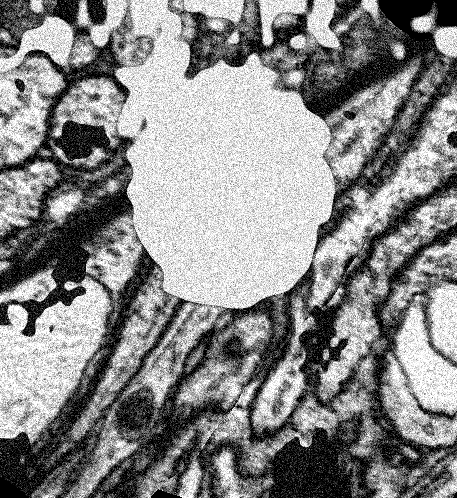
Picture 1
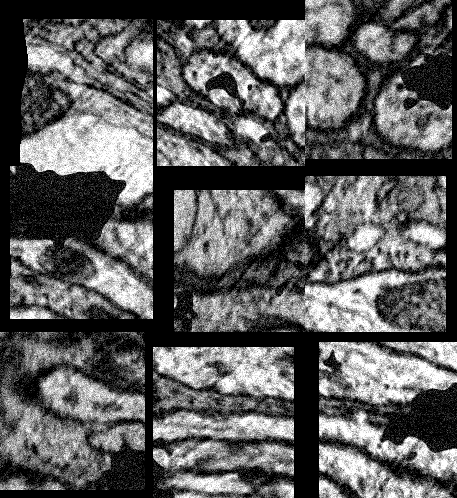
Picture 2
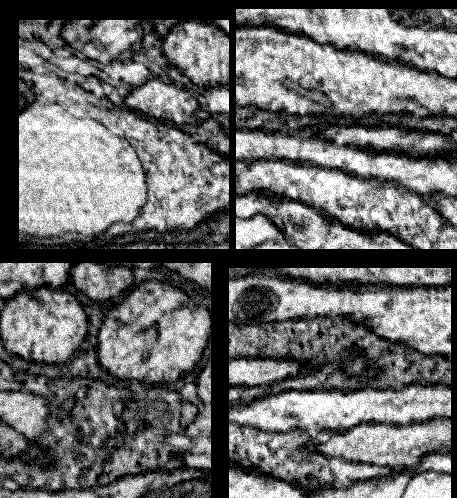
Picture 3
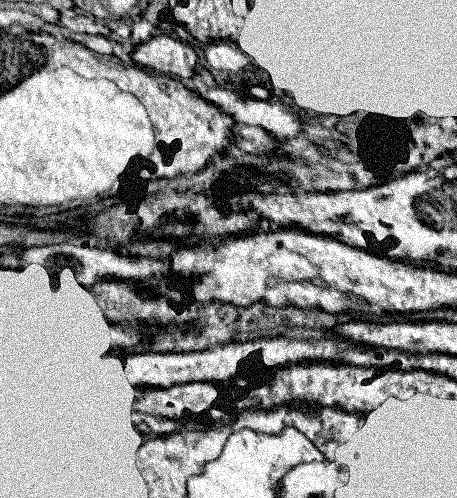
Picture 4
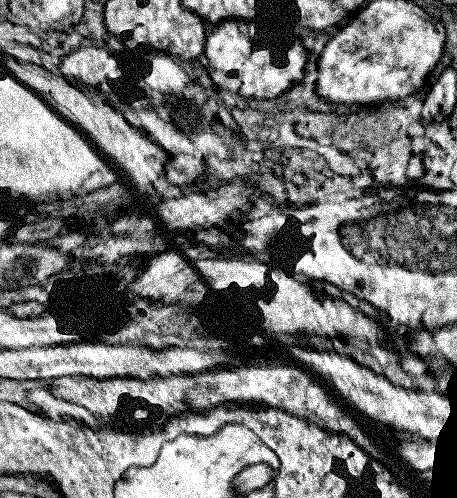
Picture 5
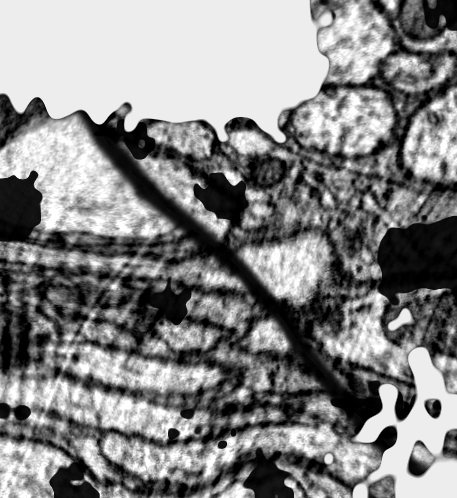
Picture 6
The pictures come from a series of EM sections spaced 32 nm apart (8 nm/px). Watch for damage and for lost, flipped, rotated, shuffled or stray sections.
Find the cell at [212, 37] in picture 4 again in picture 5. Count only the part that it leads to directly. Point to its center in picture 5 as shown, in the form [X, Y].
[147, 18]

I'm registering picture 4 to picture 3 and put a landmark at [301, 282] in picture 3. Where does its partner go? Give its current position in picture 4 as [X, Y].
[107, 247]

